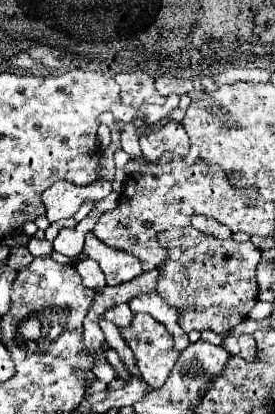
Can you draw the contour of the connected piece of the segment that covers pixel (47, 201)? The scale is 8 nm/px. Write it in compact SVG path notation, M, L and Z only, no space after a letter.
M96 180L88 186L76 186L72 182L56 182L42 194L42 202L46 206L46 218L50 222L58 222L62 218L70 218L78 212L84 200L100 200L112 192L110 182Z

